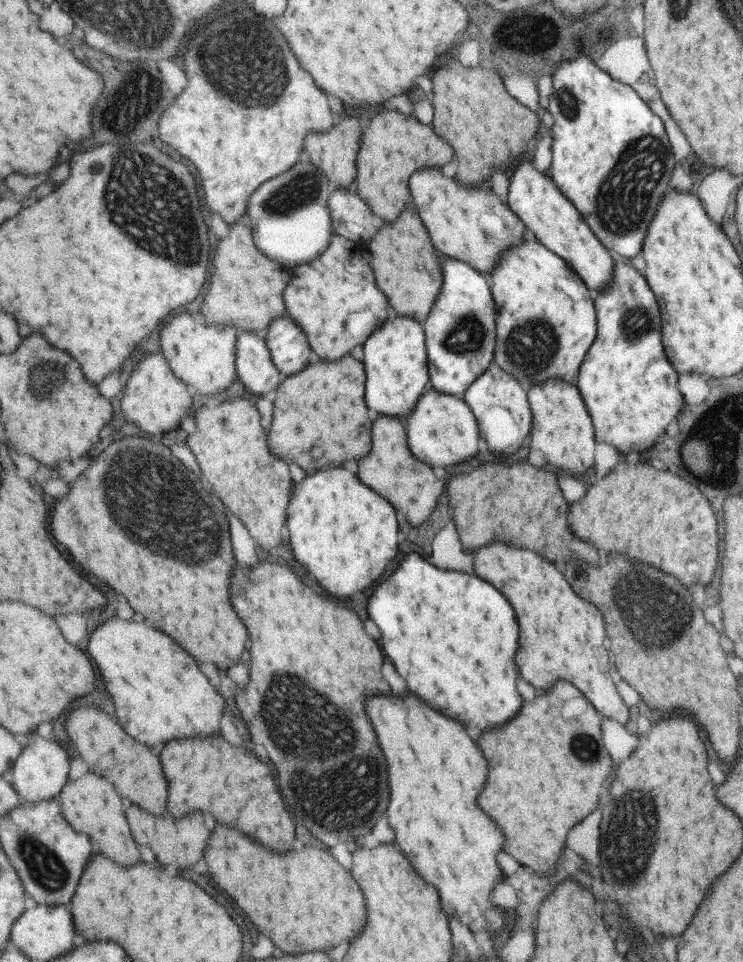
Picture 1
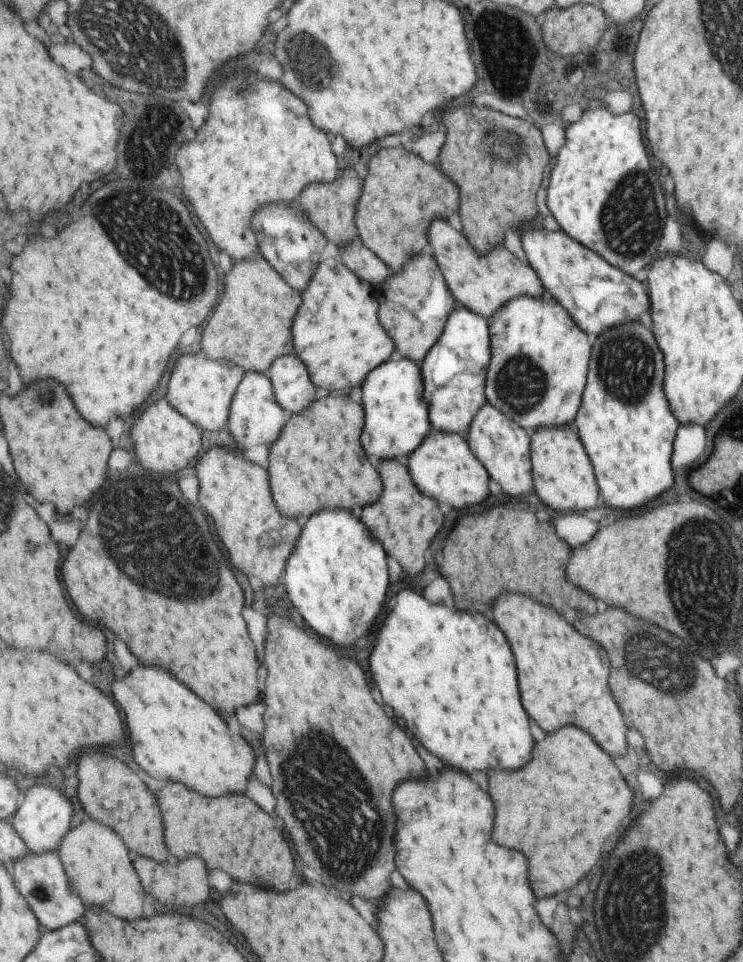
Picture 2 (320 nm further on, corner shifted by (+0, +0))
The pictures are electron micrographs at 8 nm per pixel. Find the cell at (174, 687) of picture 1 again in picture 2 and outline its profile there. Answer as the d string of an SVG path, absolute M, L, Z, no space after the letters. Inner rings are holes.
M141 666L125 680L115 682L113 688L115 700L121 704L121 708L125 708L125 714L129 718L131 738L135 744L135 760L147 774L167 782L183 782L191 790L211 798L247 792L247 784L255 768L255 750L247 744L243 736L233 734L227 722L205 700L201 700L187 686L183 686L177 678L173 678L169 672L161 668Z

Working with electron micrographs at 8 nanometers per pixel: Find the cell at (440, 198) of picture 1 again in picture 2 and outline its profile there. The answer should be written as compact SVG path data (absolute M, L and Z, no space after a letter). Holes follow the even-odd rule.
M435 219L429 230L431 250L444 277L448 281L450 291L457 303L467 307L479 316L491 319L502 305L516 297L539 299L544 291L539 277L526 262L515 258L503 244L489 255L482 257L462 232L457 232L447 224L446 219Z

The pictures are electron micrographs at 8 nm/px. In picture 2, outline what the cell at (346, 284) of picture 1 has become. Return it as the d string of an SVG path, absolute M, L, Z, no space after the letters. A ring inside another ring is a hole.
M338 256L320 262L302 297L301 314L296 316L292 330L295 354L305 360L305 366L313 376L313 384L319 388L339 392L363 384L371 370L387 363L393 356L396 344L379 322L380 299L377 300L367 282L353 276L353 271Z

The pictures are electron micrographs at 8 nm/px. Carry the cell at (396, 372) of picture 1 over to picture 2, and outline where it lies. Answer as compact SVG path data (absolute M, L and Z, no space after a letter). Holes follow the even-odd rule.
M405 357L383 363L370 373L363 392L367 412L363 444L367 456L406 461L433 432L420 364Z

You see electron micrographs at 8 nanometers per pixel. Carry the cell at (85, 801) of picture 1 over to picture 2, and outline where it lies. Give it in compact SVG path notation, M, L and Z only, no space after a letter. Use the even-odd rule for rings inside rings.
M85 822L73 828L65 836L65 844L60 846L59 854L68 871L71 890L77 894L86 906L101 906L109 910L111 914L123 918L123 920L139 920L145 912L145 898L147 892L141 884L141 878L137 876L137 870L133 868L133 862L129 858L128 847L124 840L111 830L111 827L103 826L99 822Z

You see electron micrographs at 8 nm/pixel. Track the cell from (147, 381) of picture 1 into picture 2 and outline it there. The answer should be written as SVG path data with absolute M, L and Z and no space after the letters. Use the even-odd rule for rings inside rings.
M164 397L142 412L132 428L131 438L137 444L137 454L141 458L139 462L143 468L151 472L175 474L183 468L193 466L205 451L203 434L205 433L193 421L185 418Z

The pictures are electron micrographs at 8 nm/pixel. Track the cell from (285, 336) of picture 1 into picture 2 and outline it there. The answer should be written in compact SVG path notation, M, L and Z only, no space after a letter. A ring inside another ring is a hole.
M295 352L281 357L272 364L269 372L276 399L288 414L305 412L317 400L317 388L299 358Z

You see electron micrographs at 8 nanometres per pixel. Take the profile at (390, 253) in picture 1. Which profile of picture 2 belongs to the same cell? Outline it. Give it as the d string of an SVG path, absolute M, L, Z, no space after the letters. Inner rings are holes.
M425 253L414 257L409 261L402 273L392 274L386 283L381 285L379 292L381 308L381 324L387 328L396 344L396 350L406 359L411 359L421 364L429 354L429 351L440 342L444 328L448 324L448 318L457 307L457 300L450 291L444 272L432 253Z

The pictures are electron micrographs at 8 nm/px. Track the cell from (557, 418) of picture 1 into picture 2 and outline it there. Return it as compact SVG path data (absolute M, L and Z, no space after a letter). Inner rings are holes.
M573 424L552 429L535 429L531 433L531 463L535 493L541 504L549 506L555 512L567 512L571 508L575 513L579 509L586 511L595 508L597 486L593 478L593 467Z

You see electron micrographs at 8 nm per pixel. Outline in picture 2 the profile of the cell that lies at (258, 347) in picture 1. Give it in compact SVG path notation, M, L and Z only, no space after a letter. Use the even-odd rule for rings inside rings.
M249 371L241 381L233 399L232 410L227 430L234 442L242 450L249 450L253 446L264 444L271 450L276 440L288 424L289 414L279 404L274 391L274 384L269 375Z

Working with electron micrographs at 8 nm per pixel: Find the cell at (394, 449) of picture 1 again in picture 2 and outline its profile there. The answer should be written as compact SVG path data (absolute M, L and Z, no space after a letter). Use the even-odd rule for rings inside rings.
M385 460L379 470L382 480L385 480L385 496L375 506L365 508L361 520L365 520L365 526L373 532L373 536L379 536L389 556L397 558L409 576L417 576L427 566L427 550L431 548L433 538L441 532L445 516L439 503L417 488L406 461Z

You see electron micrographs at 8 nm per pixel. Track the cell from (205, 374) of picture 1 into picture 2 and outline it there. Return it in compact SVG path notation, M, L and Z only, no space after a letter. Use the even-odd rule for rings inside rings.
M199 350L194 355L187 354L179 358L179 362L176 362L169 377L165 398L205 434L211 434L213 430L217 433L227 428L233 399L246 372L238 364L229 360L210 359L201 354L205 355L206 352Z

